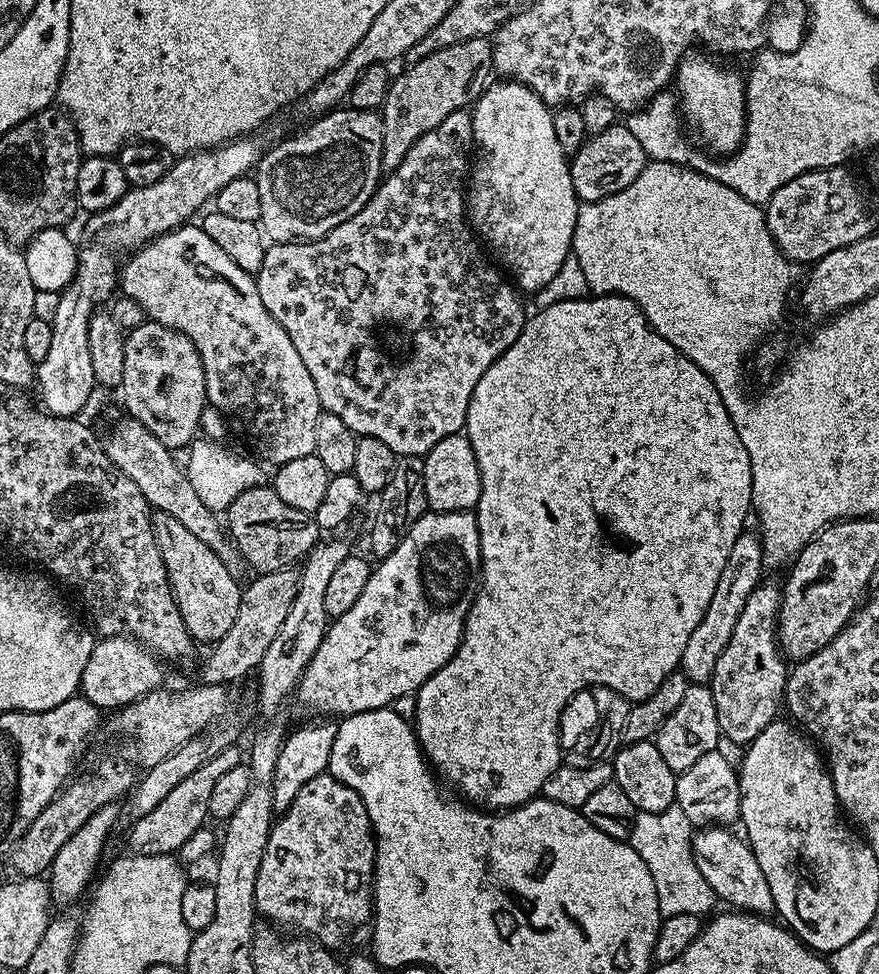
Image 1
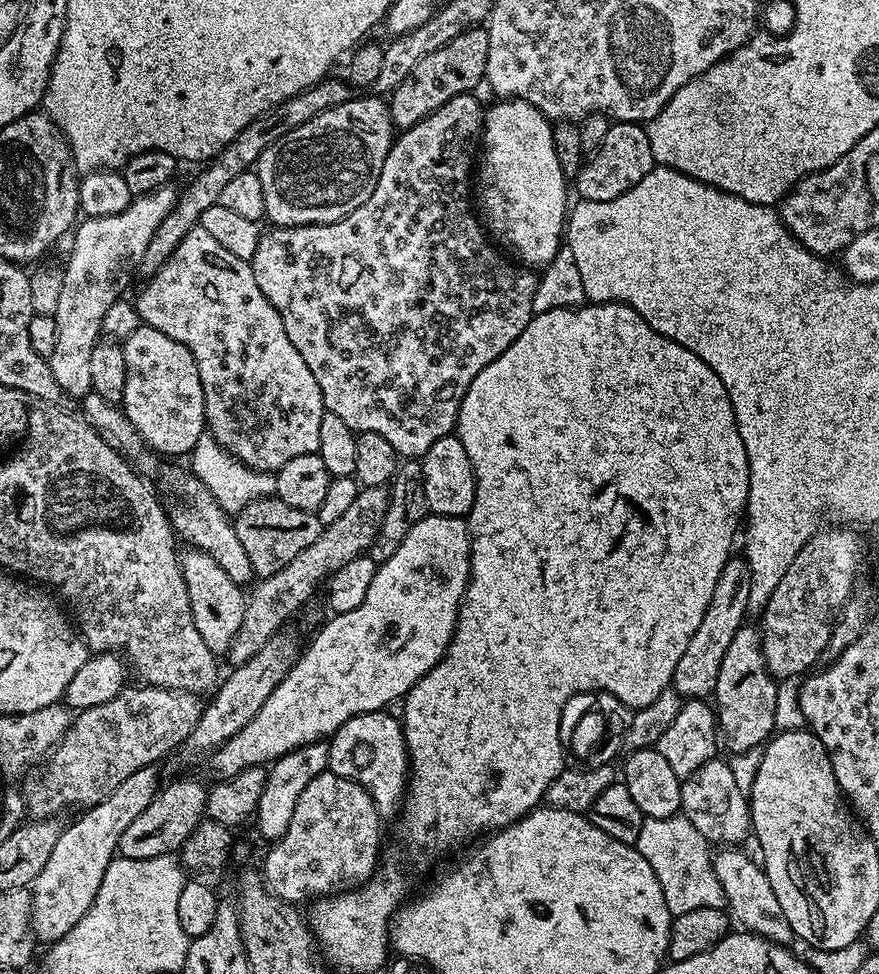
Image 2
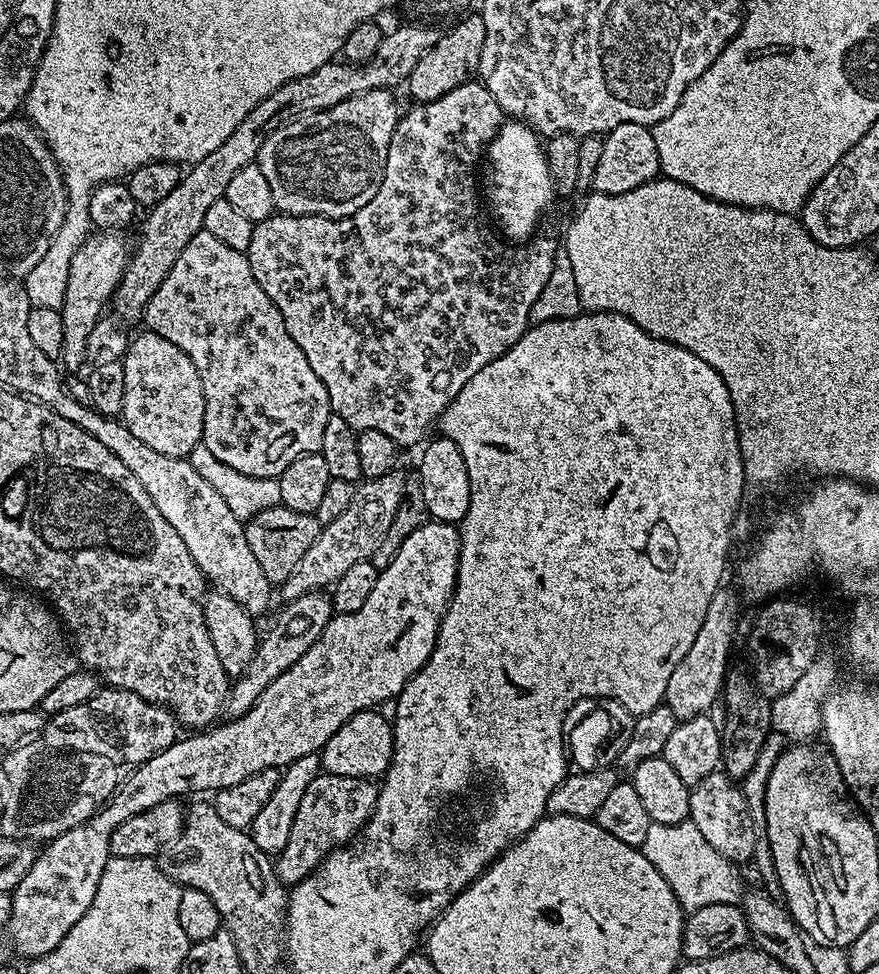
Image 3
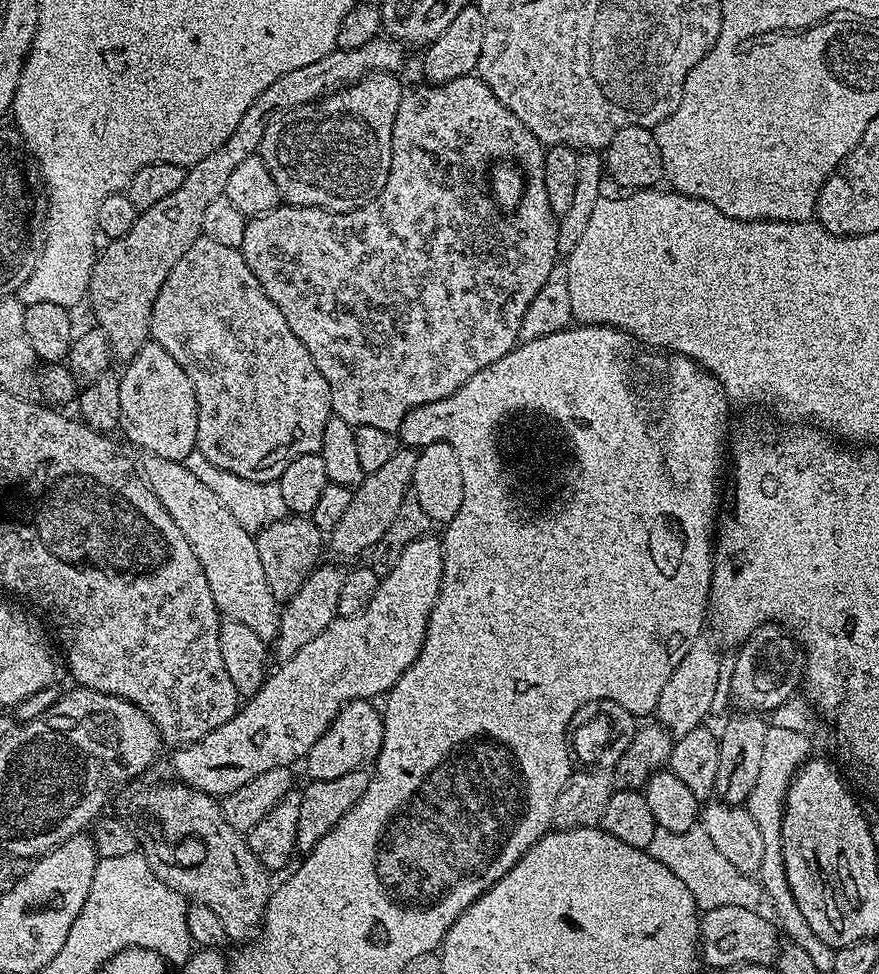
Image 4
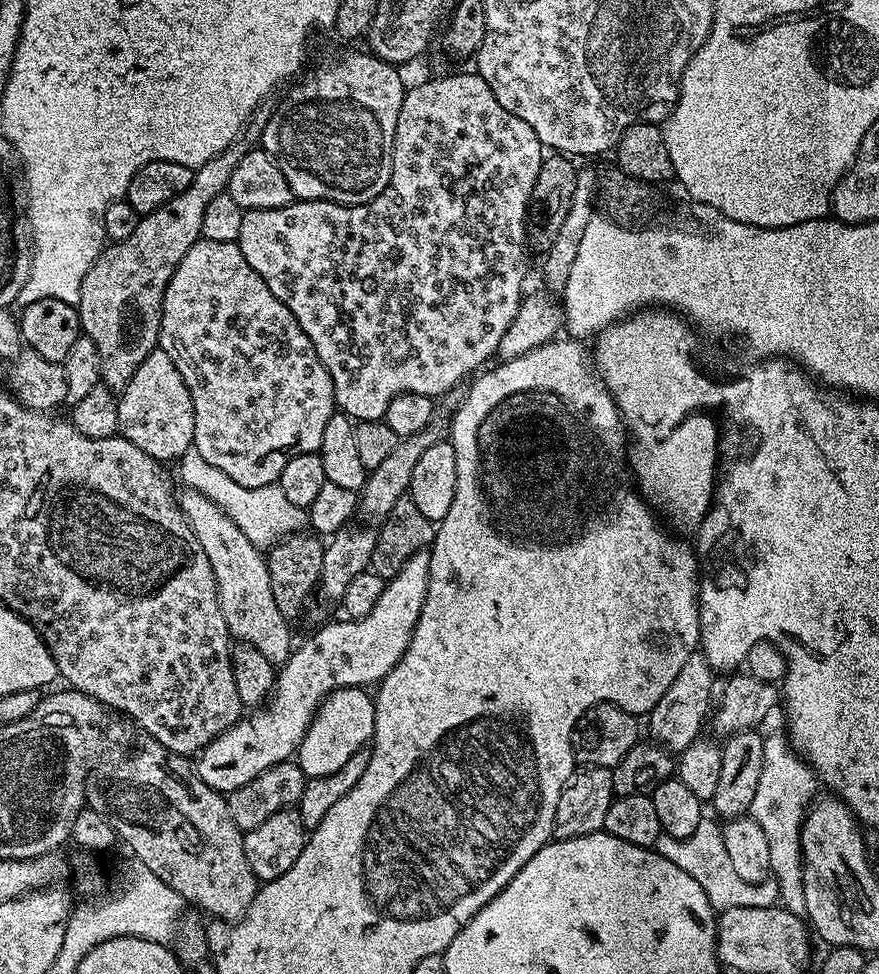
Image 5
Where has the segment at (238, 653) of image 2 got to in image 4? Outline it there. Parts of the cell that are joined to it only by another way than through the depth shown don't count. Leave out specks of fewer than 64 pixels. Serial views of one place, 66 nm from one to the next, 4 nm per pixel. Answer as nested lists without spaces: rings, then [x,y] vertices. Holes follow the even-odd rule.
[[[406,446],[399,447],[381,469],[369,472],[363,482],[353,489],[349,509],[338,525],[328,534],[328,548],[342,558],[352,558],[367,553],[381,540],[390,526],[404,499],[409,495],[413,482],[414,468],[419,453]]]

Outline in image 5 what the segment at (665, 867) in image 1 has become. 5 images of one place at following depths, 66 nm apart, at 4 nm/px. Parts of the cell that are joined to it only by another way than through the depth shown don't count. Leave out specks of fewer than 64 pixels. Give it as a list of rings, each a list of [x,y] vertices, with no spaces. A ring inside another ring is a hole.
[[[705,818],[698,822],[698,830],[690,834],[690,838],[674,838],[661,835],[655,846],[655,851],[662,854],[662,858],[674,862],[681,870],[686,870],[702,890],[706,890],[706,898],[710,898],[713,908],[723,910],[737,908],[738,906],[750,906],[751,908],[771,908],[780,899],[780,892],[776,888],[775,879],[763,880],[761,884],[745,882],[734,871],[730,863],[730,857],[726,855],[726,842],[722,842],[722,828],[715,819]]]

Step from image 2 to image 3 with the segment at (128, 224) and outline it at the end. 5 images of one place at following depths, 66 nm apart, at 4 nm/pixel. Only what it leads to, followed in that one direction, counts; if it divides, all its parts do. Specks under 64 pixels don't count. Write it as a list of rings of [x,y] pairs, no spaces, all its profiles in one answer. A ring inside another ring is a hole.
[[[100,230],[89,235],[88,241],[80,247],[78,254],[70,262],[70,278],[66,282],[66,298],[62,314],[62,350],[58,357],[65,369],[85,367],[84,360],[89,357],[86,338],[94,330],[94,322],[100,319],[104,308],[109,307],[115,297],[120,279],[128,265],[130,244],[123,240],[123,235],[112,230]],[[104,308],[104,309],[103,309]],[[84,364],[84,365],[83,365]],[[68,367],[68,368],[67,368]]]

